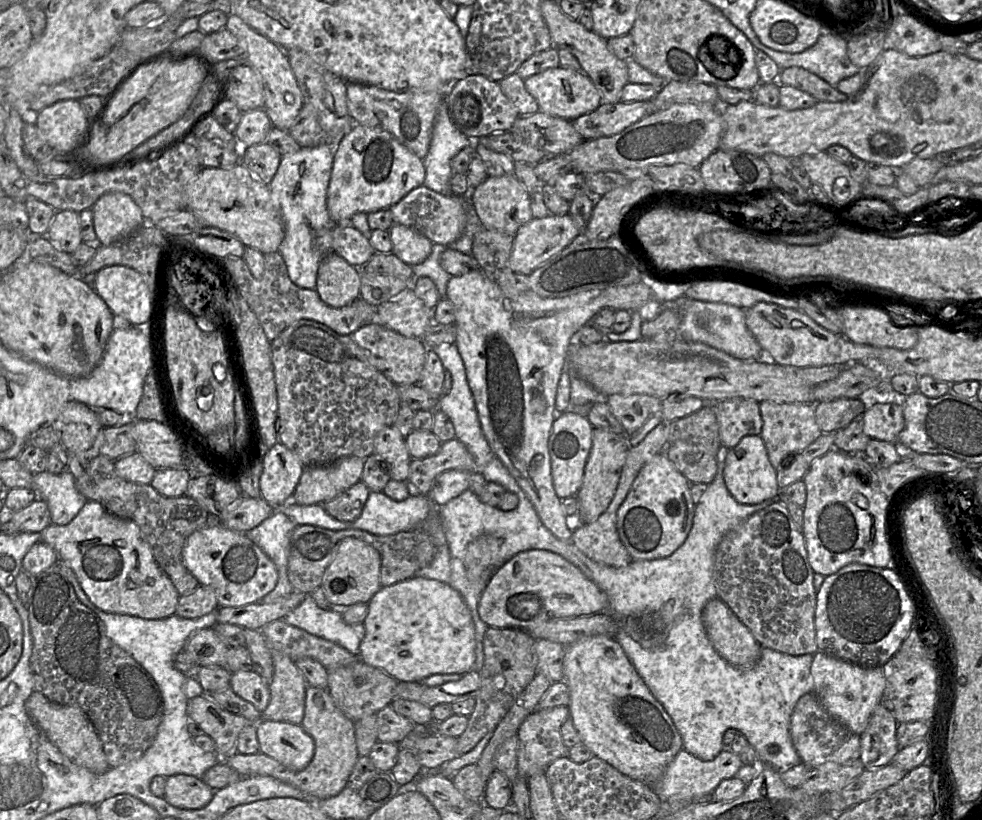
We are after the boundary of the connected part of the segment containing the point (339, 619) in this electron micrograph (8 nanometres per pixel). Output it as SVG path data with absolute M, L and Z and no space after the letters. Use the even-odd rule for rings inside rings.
M306 596L283 620L314 636L334 642L359 656L360 644L365 636L365 626L363 623L353 625L345 623L339 608L323 610L317 606L311 596Z

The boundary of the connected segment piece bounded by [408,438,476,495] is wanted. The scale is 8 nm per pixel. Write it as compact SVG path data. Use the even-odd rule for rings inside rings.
M457 438L442 443L434 455L412 458L408 480L417 487L420 494L427 495L435 478L449 470L476 471L473 456Z

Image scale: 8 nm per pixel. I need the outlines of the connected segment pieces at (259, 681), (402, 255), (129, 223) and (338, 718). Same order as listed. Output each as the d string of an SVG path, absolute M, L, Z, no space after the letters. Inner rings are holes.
M237 671L232 673L230 687L235 694L252 703L261 713L269 703L269 686L255 671Z
M393 223L389 234L392 253L410 266L424 262L431 254L433 243L409 227Z
M122 192L103 194L91 209L100 245L124 239L145 223L140 207L132 197Z
M308 685L305 695L304 716L300 725L313 738L315 745L313 758L303 770L289 770L262 752L241 754L234 751L224 761L235 769L240 777L271 776L321 799L338 795L347 786L349 776L359 758L355 738L355 723L338 708L328 689Z

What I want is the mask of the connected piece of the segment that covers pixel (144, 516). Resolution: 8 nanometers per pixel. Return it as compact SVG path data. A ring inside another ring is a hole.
M101 454L89 460L85 473L76 479L76 487L87 500L99 502L108 512L133 520L139 526L151 546L155 561L170 578L180 596L187 596L199 587L199 582L183 563L183 547L193 532L221 521L213 518L196 500L186 495L166 497L150 484L124 480L117 475L114 460Z

